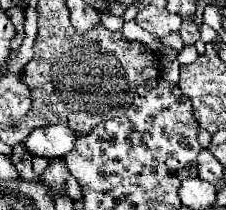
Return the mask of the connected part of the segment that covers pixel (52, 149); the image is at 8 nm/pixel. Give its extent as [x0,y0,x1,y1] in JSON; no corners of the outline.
[26,124,76,158]

